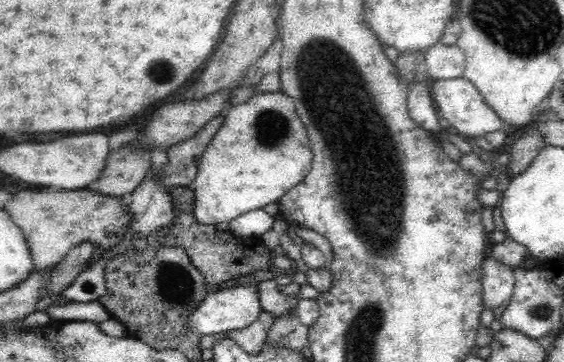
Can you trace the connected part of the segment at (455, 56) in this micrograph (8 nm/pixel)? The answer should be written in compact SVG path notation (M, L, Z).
M442 42L430 46L424 53L429 68L428 75L436 80L461 78L466 64L466 55L457 45L445 45Z

